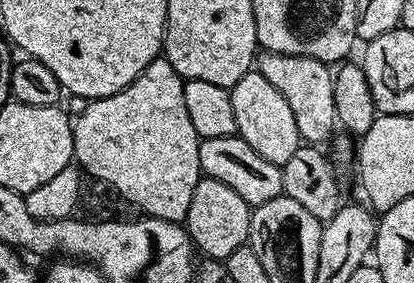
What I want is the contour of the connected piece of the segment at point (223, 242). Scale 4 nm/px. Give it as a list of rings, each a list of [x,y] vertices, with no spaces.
[[[201,178],[198,186],[194,186],[194,198],[190,198],[190,210],[183,223],[188,229],[192,247],[201,257],[209,260],[227,261],[234,250],[248,244],[252,208],[226,182],[218,182]]]

